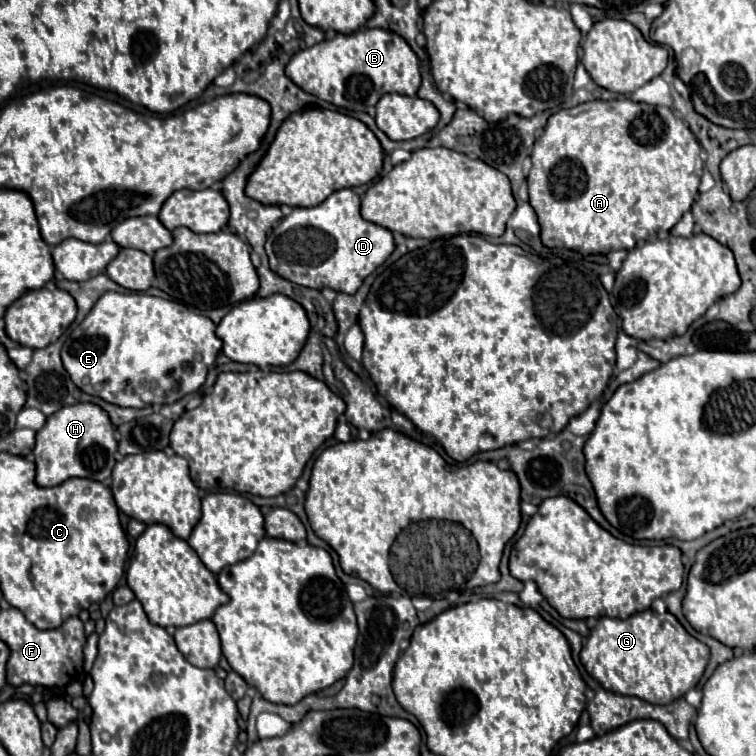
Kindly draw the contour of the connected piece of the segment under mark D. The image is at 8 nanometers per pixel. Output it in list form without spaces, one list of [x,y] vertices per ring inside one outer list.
[[[352,190],[332,192],[322,204],[312,208],[294,208],[266,242],[270,268],[276,274],[306,288],[332,288],[344,294],[356,294],[364,278],[382,266],[394,248],[388,228],[362,218],[360,198]]]

